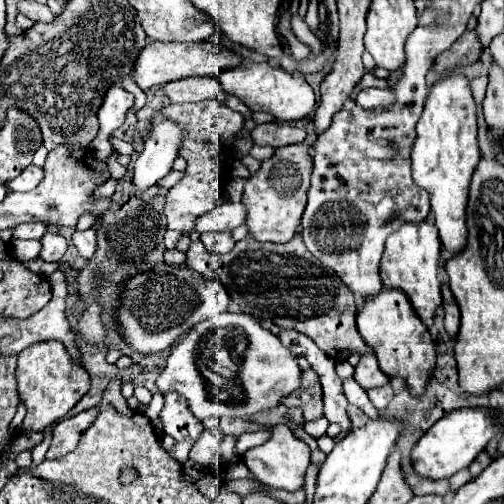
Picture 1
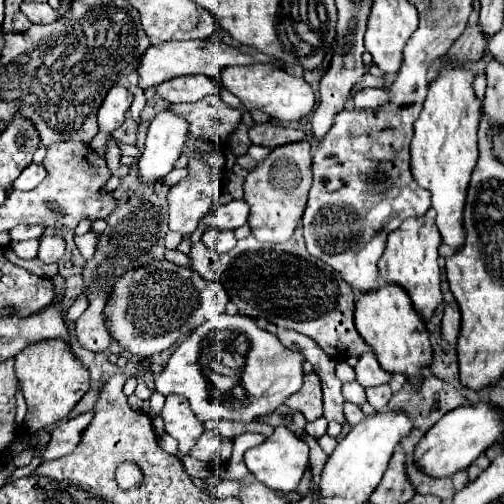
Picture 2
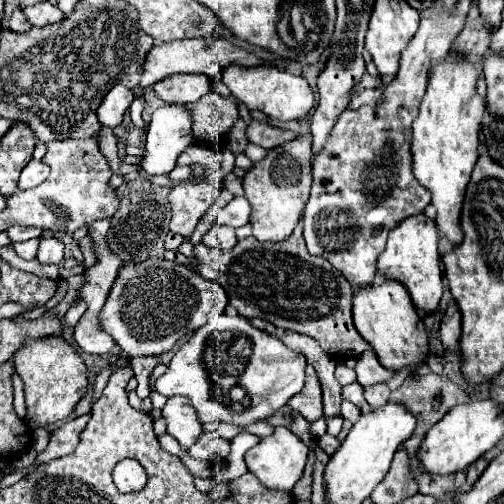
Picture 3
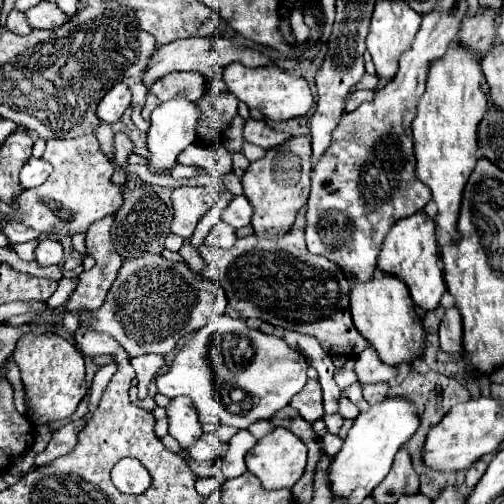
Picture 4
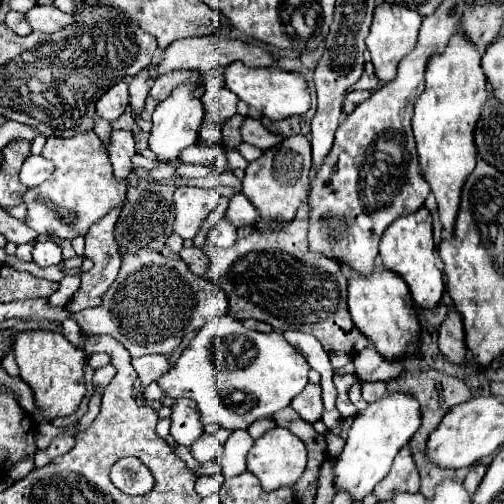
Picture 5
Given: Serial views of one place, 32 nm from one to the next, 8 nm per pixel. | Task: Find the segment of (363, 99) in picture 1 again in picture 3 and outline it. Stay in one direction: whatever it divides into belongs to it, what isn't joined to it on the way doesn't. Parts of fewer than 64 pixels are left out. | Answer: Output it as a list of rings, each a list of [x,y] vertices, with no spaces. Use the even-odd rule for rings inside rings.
[[[358,90],[350,96],[348,110],[356,110],[362,104],[374,104],[376,100],[380,100],[380,90]]]

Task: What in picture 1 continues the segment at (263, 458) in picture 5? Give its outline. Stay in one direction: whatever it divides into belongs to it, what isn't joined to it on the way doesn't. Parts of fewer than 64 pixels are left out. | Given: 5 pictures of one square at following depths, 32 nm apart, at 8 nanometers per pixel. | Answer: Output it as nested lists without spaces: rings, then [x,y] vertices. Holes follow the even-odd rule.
[[[278,424],[272,428],[272,436],[266,444],[244,452],[244,464],[260,484],[268,488],[282,488],[294,492],[304,484],[304,474],[310,466],[310,448],[306,442],[298,440],[288,426]]]

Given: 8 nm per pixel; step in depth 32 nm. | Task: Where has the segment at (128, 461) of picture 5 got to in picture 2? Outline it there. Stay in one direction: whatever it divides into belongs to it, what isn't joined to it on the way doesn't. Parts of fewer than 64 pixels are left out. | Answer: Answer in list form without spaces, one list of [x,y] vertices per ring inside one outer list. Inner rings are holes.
[[[122,462],[118,468],[116,468],[116,484],[122,488],[122,490],[130,490],[130,488],[136,488],[144,482],[144,474],[142,470],[138,468],[138,464],[134,462]]]

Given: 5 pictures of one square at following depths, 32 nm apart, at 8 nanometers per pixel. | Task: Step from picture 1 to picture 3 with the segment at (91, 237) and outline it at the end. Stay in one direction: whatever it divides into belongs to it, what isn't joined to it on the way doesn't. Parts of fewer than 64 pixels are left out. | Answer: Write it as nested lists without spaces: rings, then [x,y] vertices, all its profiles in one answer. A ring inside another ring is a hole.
[[[86,236],[86,238],[82,238],[80,249],[84,257],[84,266],[86,266],[86,268],[94,266],[94,260],[96,260],[96,257],[92,250],[92,241],[90,240],[90,237]]]

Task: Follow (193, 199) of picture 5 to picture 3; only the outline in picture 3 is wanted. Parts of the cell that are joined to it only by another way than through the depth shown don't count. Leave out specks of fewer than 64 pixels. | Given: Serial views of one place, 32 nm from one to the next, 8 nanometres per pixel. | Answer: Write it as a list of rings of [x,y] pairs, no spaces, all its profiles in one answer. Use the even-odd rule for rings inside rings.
[[[178,184],[170,192],[170,202],[172,202],[172,220],[170,220],[170,230],[174,234],[180,234],[188,238],[198,220],[210,210],[210,206],[216,202],[220,189],[218,184]]]

